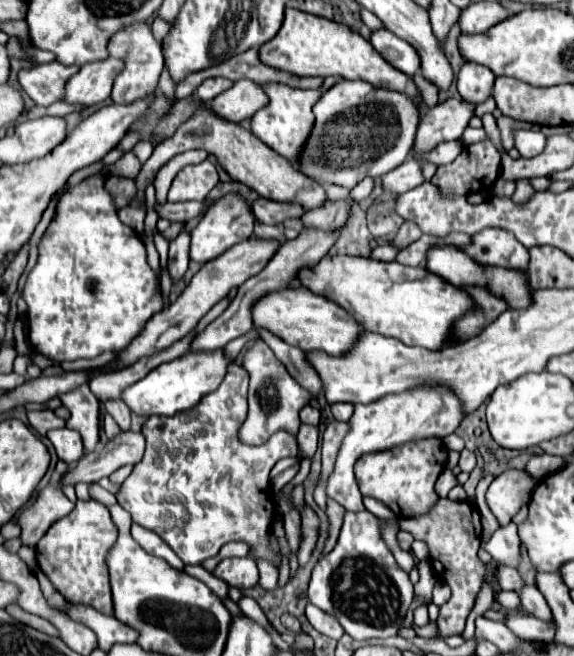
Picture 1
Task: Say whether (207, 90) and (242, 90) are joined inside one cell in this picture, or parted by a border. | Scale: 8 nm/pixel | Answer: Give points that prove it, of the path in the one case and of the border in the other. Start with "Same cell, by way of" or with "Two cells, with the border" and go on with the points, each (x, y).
Two cells, with the border (207, 105), (209, 104), (209, 101), (215, 99), (217, 95), (220, 95), (221, 93), (228, 91), (233, 86), (234, 82)

